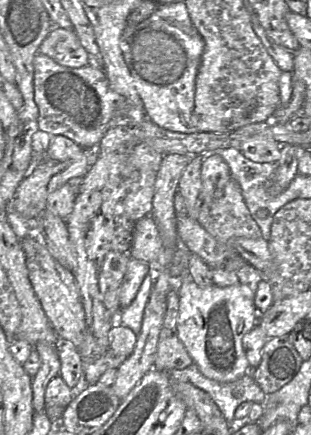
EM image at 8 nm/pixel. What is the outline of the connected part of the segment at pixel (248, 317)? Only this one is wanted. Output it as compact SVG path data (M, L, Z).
M182 280L177 294L177 334L200 372L207 378L222 383L234 382L248 373L251 368L242 347L242 338L257 325L258 310L253 299L246 297L239 286L199 286L193 280Z

